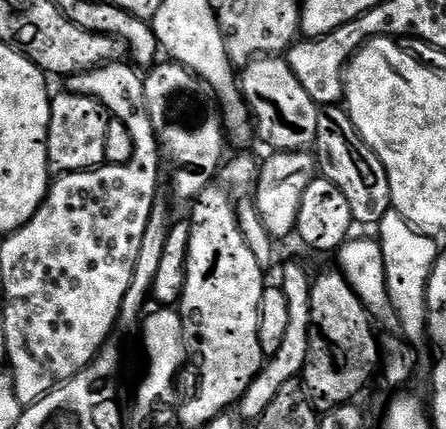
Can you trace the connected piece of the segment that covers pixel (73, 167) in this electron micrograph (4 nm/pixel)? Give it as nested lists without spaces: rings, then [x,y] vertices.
[[[62,92],[51,99],[51,115],[47,129],[47,162],[52,175],[79,174],[82,170],[95,170],[107,162],[105,144],[112,117],[95,98]]]

